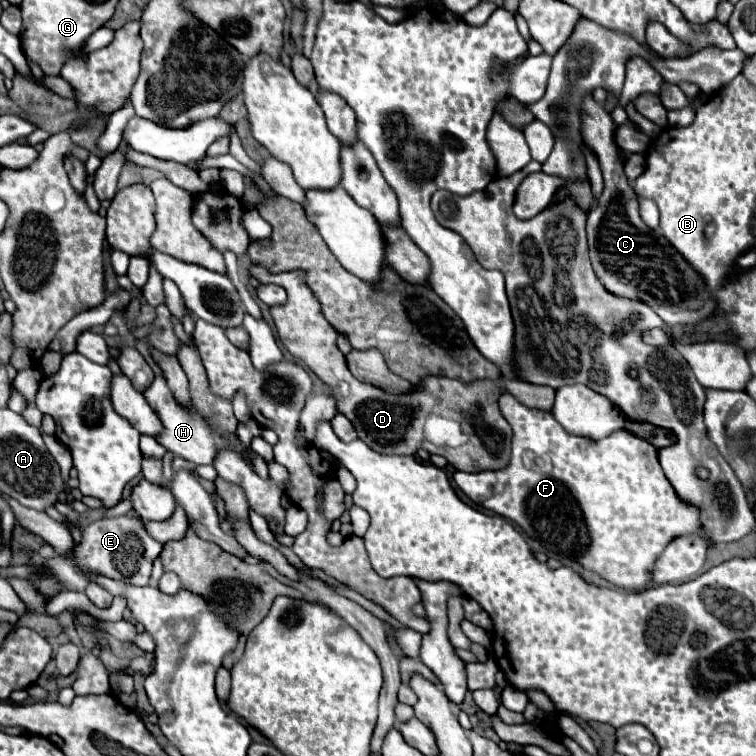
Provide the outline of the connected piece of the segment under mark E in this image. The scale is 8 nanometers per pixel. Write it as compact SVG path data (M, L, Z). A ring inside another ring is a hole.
M131 516L101 518L83 528L83 540L81 544L77 544L77 560L81 560L83 568L93 568L93 572L105 572L105 576L113 580L125 580L127 584L133 586L147 586L153 562L161 554L161 550L163 544L147 534L145 524L139 518ZM137 540L141 542L143 550L139 548Z

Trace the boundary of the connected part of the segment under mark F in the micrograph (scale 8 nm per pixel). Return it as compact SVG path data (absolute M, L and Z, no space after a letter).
M513 396L499 398L499 410L513 428L511 462L503 470L483 470L477 474L455 472L457 486L483 508L519 524L527 536L535 538L551 552L565 552L585 570L625 590L643 590L651 582L651 568L665 544L673 536L699 530L697 508L681 502L673 486L661 472L657 450L643 438L617 430L603 440L571 436L551 412L529 408Z

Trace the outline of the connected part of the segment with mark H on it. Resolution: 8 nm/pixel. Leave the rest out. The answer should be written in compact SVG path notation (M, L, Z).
M157 376L151 382L151 386L143 392L143 396L145 396L145 400L155 410L155 414L159 416L159 420L163 424L163 430L155 438L169 452L173 452L173 454L177 454L177 456L181 456L181 458L185 458L187 462L193 462L193 464L213 464L213 460L217 456L217 450L221 446L233 448L237 454L241 454L241 442L239 442L237 436L219 436L219 434L215 434L209 428L209 424L205 424L205 420L195 414L195 410L189 412L189 410L181 408L179 404L175 404L173 394L169 392L169 386L167 386L163 376Z

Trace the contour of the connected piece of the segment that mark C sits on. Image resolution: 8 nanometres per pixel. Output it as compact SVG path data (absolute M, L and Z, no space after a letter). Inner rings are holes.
M593 94L585 96L581 102L581 134L583 142L597 154L605 182L597 206L587 216L589 258L595 276L609 294L647 304L671 328L699 322L713 312L715 302L709 298L697 272L691 272L693 268L681 260L681 254L677 254L677 250L661 234L647 228L641 220L639 198L625 178L621 148L613 138L615 130L617 126L611 116L599 102L595 102Z

